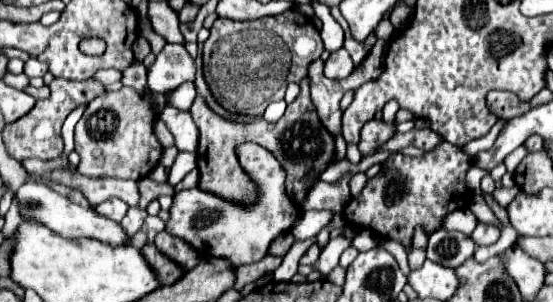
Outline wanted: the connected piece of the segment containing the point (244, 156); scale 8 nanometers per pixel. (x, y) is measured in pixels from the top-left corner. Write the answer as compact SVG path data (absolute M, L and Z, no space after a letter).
M246 142L238 148L238 160L250 182L256 186L254 202L230 202L216 194L204 194L204 190L196 186L190 190L176 192L174 204L170 208L170 220L166 222L166 232L184 238L200 252L208 252L218 258L228 258L234 266L262 260L266 256L268 244L276 236L290 232L300 216L298 204L286 192L284 168L268 150L258 144Z

